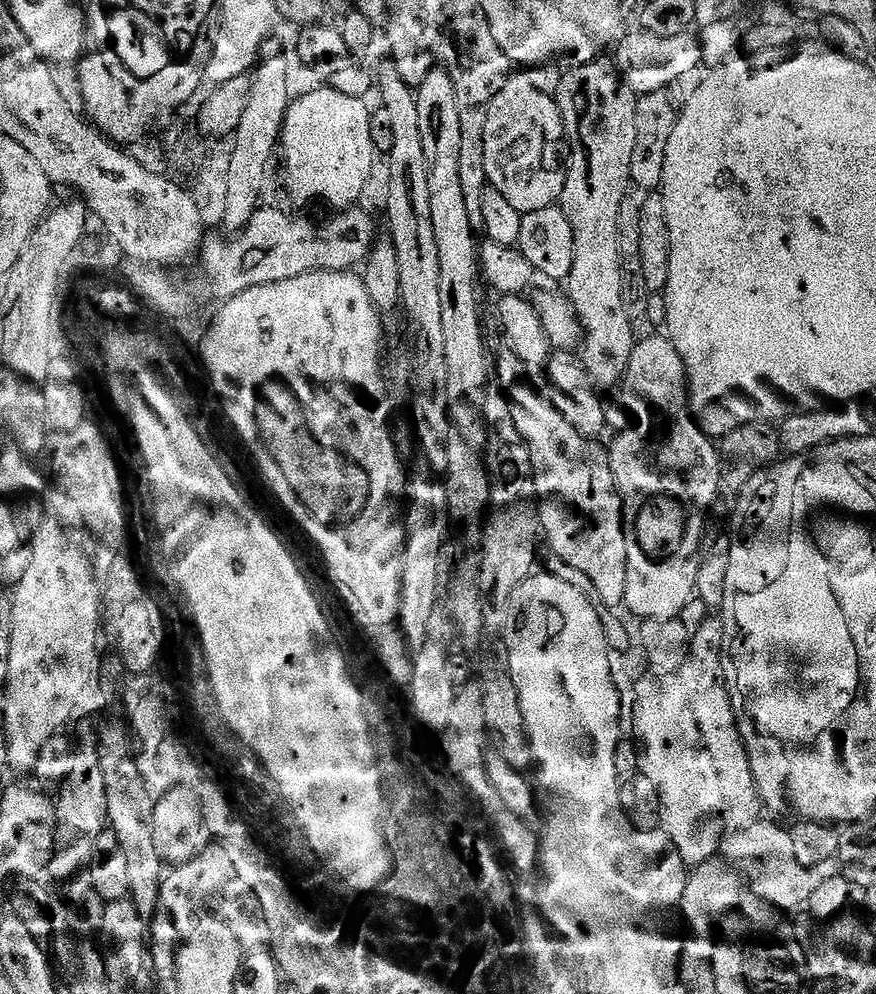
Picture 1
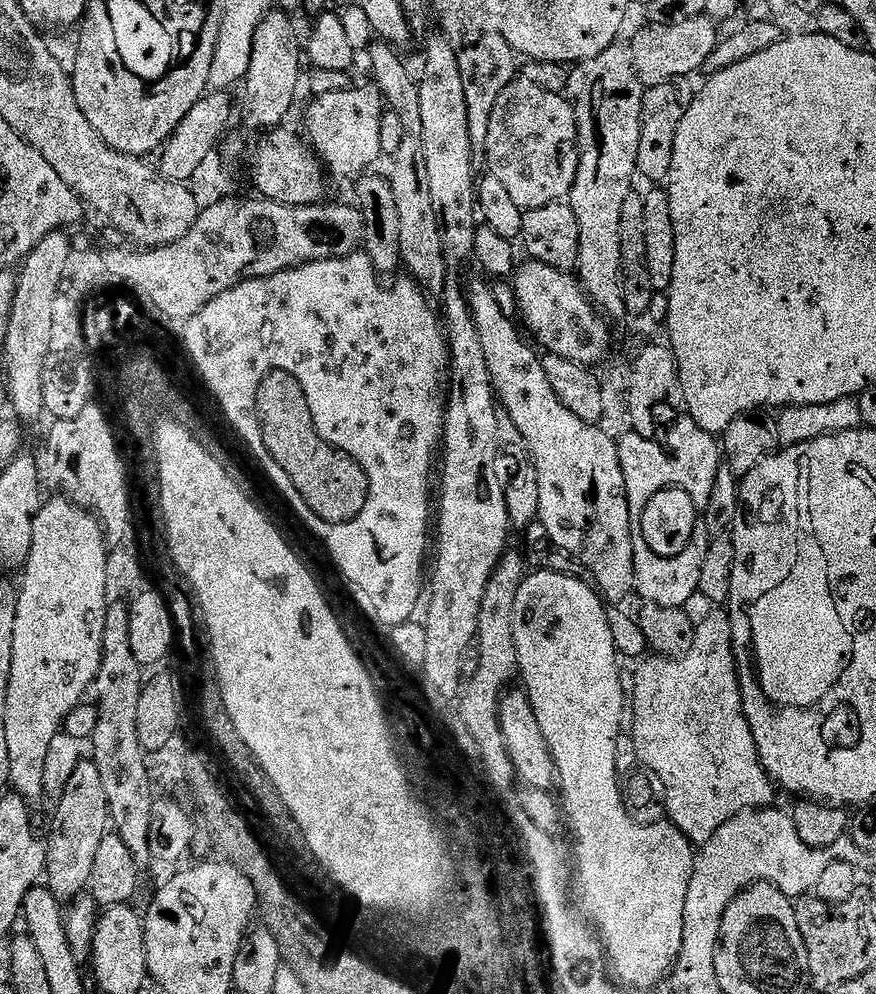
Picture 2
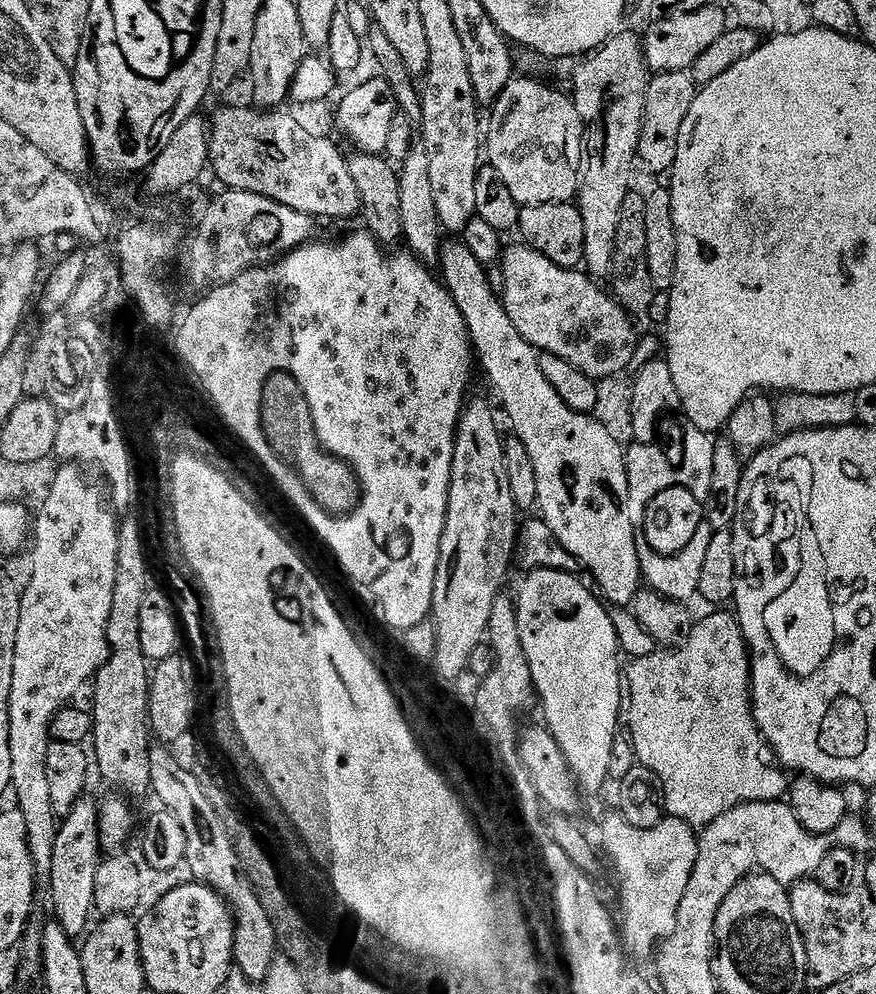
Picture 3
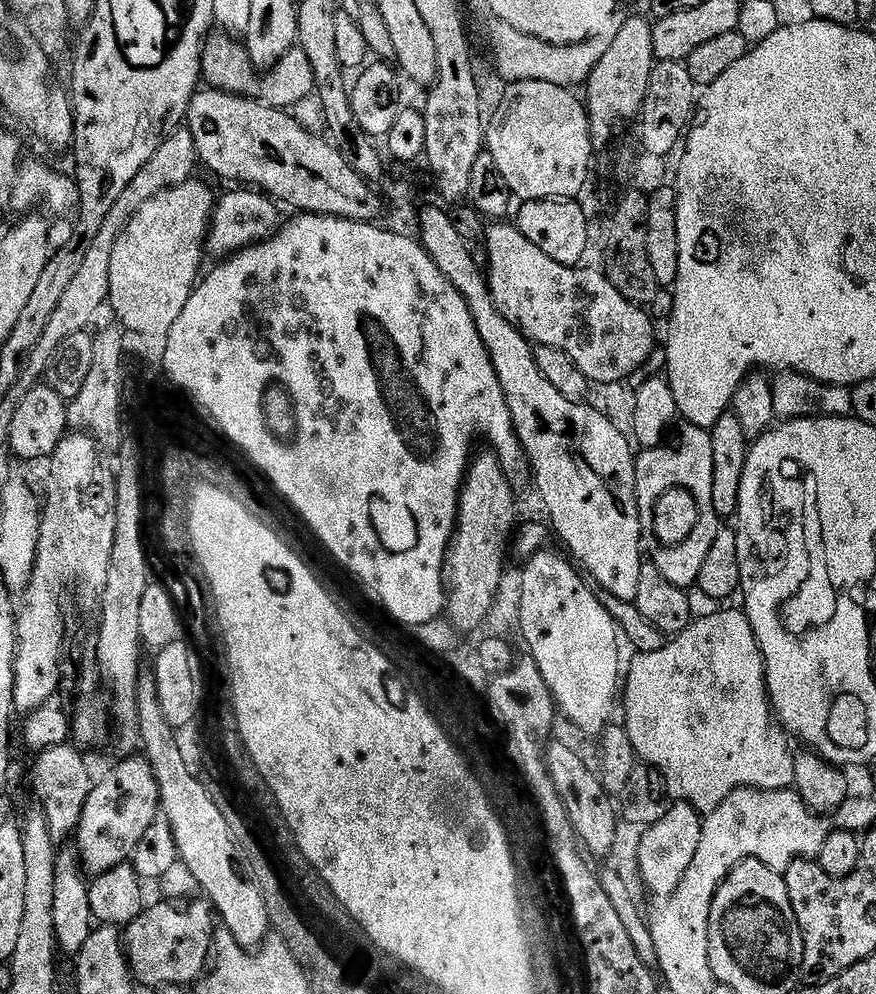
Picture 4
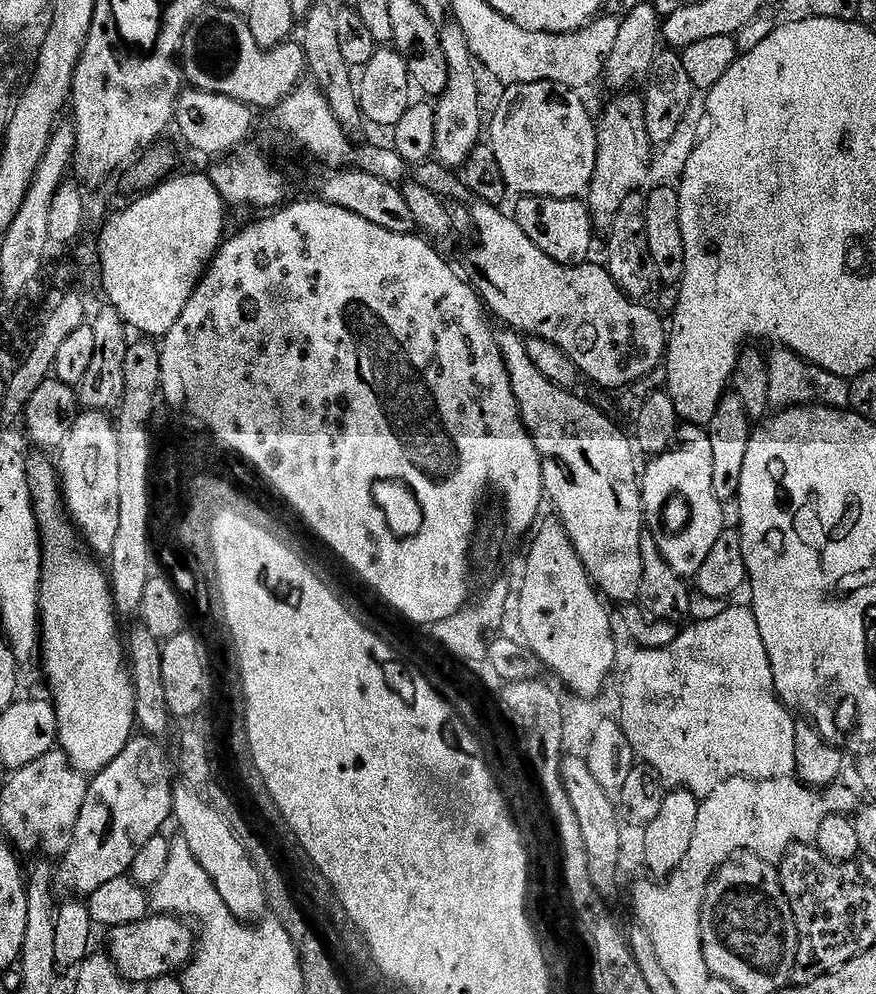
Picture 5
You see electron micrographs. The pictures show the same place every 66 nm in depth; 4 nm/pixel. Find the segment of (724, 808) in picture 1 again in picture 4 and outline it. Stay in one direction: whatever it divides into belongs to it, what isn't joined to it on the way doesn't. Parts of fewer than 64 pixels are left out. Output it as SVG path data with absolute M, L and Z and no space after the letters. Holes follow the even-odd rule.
M724 606L721 612L712 612L709 616L704 616L701 618L693 619L692 625L686 630L682 630L674 637L671 637L667 642L662 646L662 650L654 650L653 652L641 652L639 654L633 655L632 665L627 665L626 668L626 679L622 684L622 708L624 704L624 717L622 717L622 723L624 729L630 734L630 742L634 746L637 757L643 763L647 764L650 768L655 768L659 772L660 776L664 780L665 786L668 788L669 797L673 801L679 802L681 804L688 804L690 807L695 808L697 812L701 814L707 814L713 812L713 810L723 802L729 796L731 792L736 792L740 788L761 788L762 790L782 790L783 788L792 788L795 782L794 778L794 764L795 764L795 755L794 749L792 750L791 746L788 745L788 740L790 741L789 733L785 732L783 728L780 727L779 723L774 719L774 713L772 710L772 702L768 698L768 683L766 682L766 674L764 673L764 655L760 649L760 644L756 640L756 635L754 630L750 626L748 621L748 615L745 614L739 607L728 608L732 606Z

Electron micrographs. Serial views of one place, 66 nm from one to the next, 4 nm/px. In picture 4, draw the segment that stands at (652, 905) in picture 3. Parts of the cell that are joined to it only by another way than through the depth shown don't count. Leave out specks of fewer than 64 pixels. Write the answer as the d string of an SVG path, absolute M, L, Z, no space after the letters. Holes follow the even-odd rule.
M673 803L668 813L657 824L651 825L643 833L640 840L640 876L644 884L659 898L667 898L682 882L686 870L690 870L690 862L694 862L694 854L698 854L698 842L702 838L701 813L688 804Z

